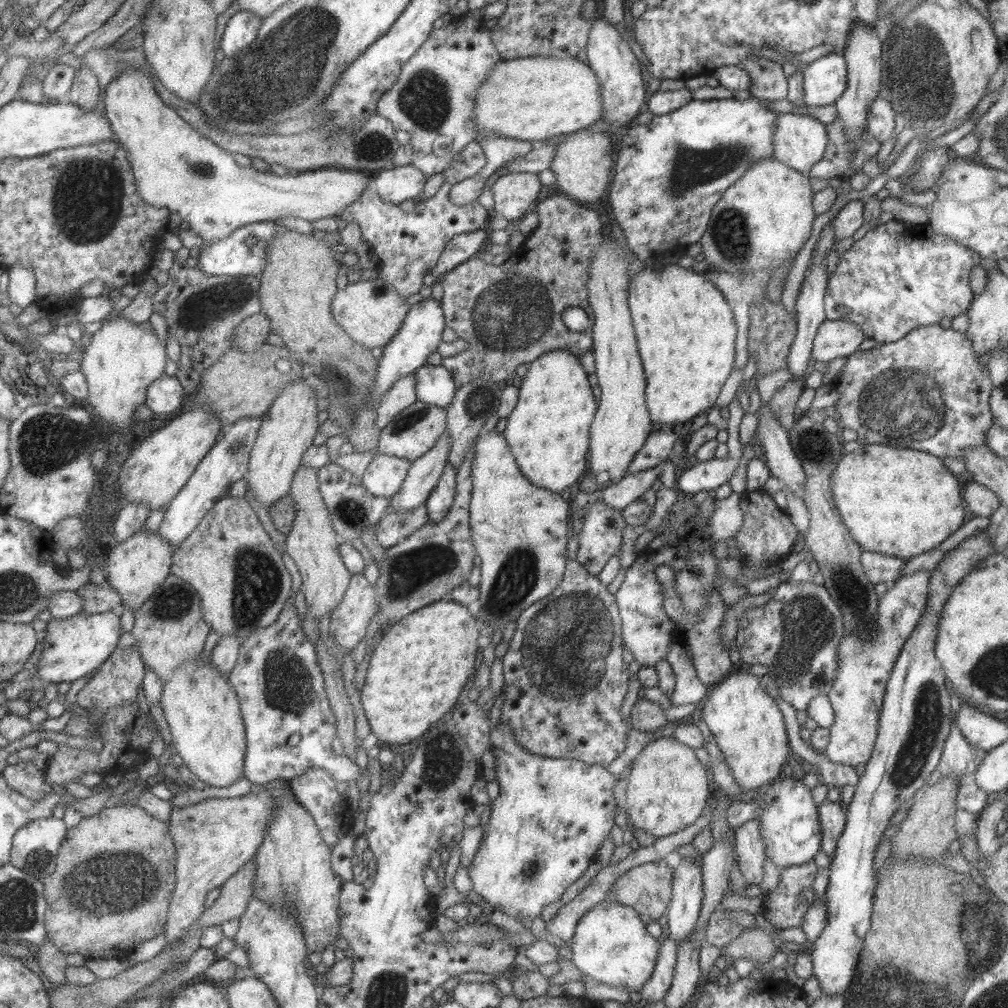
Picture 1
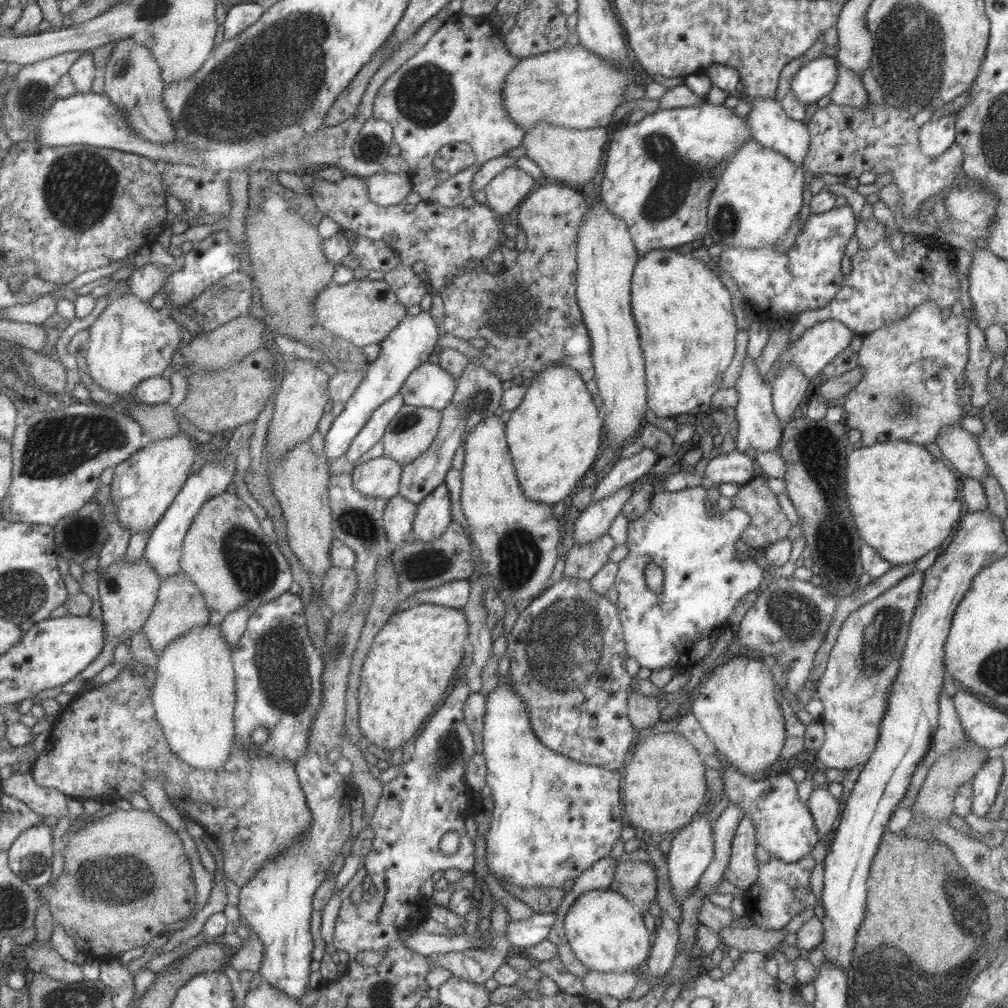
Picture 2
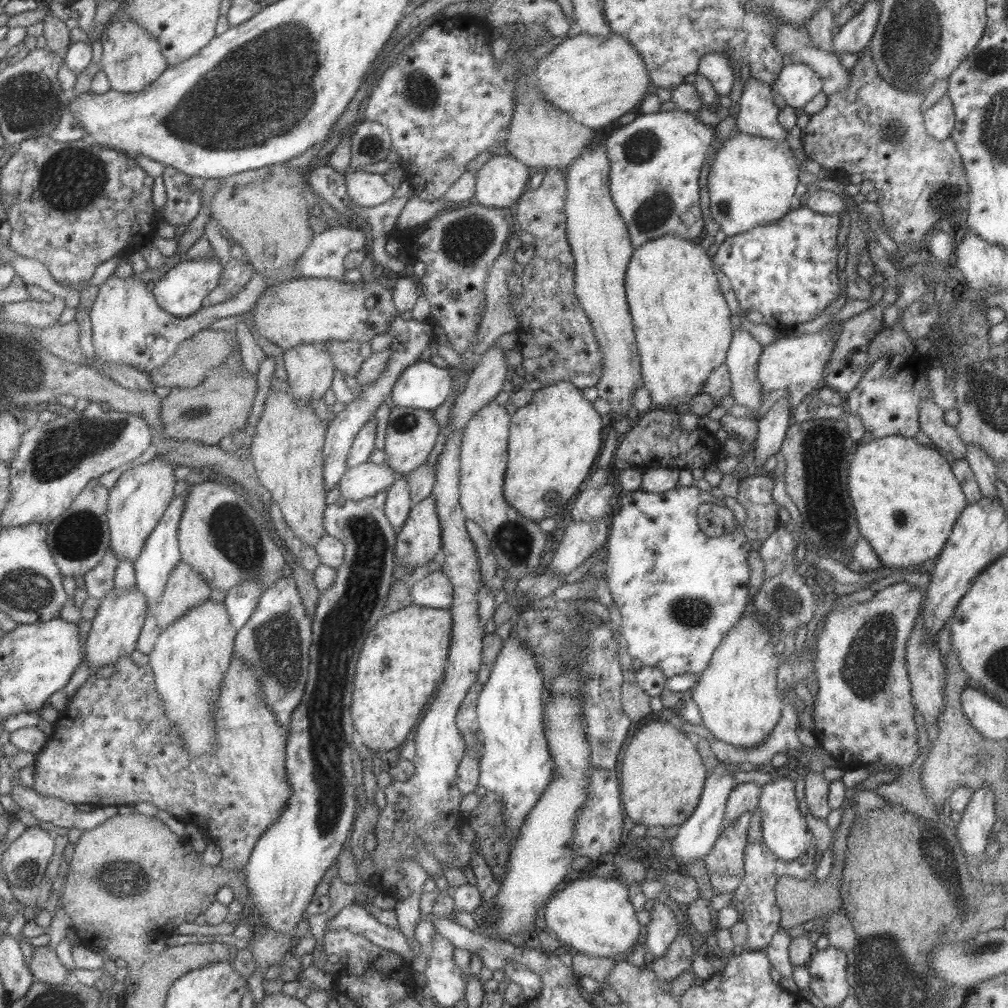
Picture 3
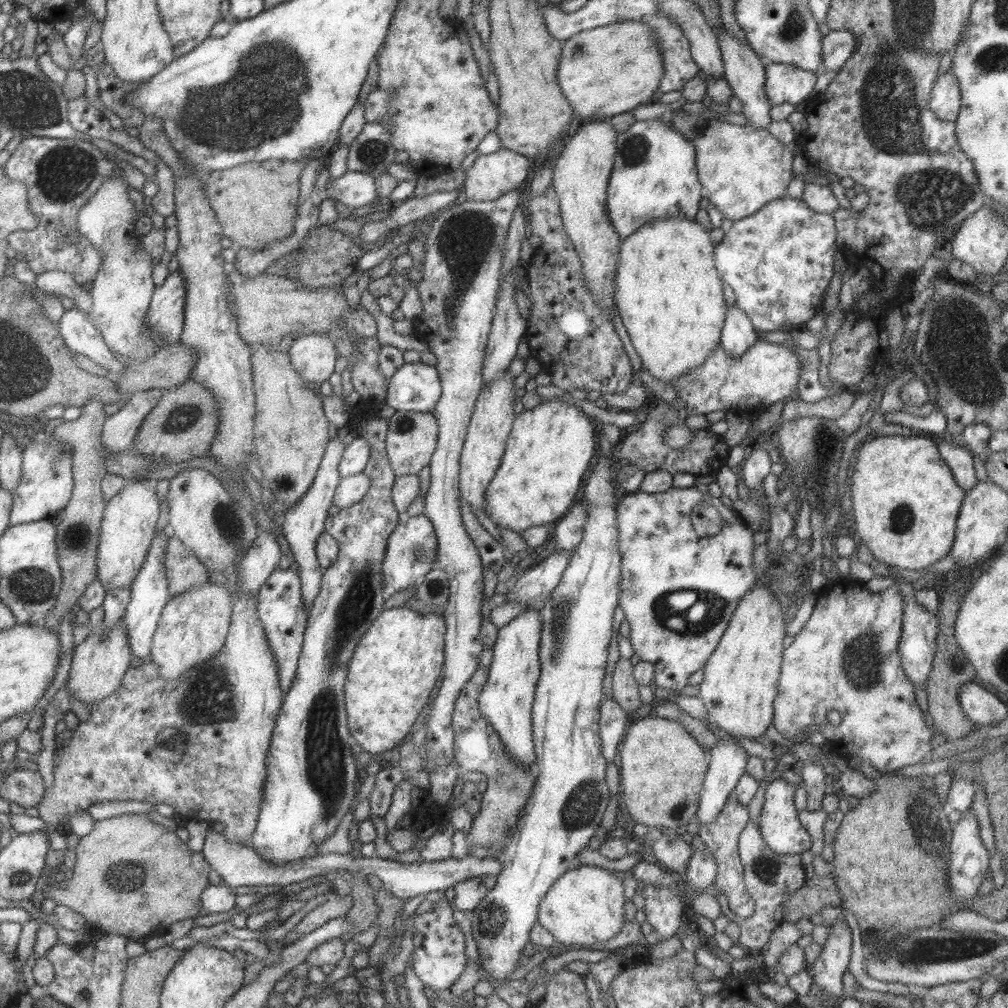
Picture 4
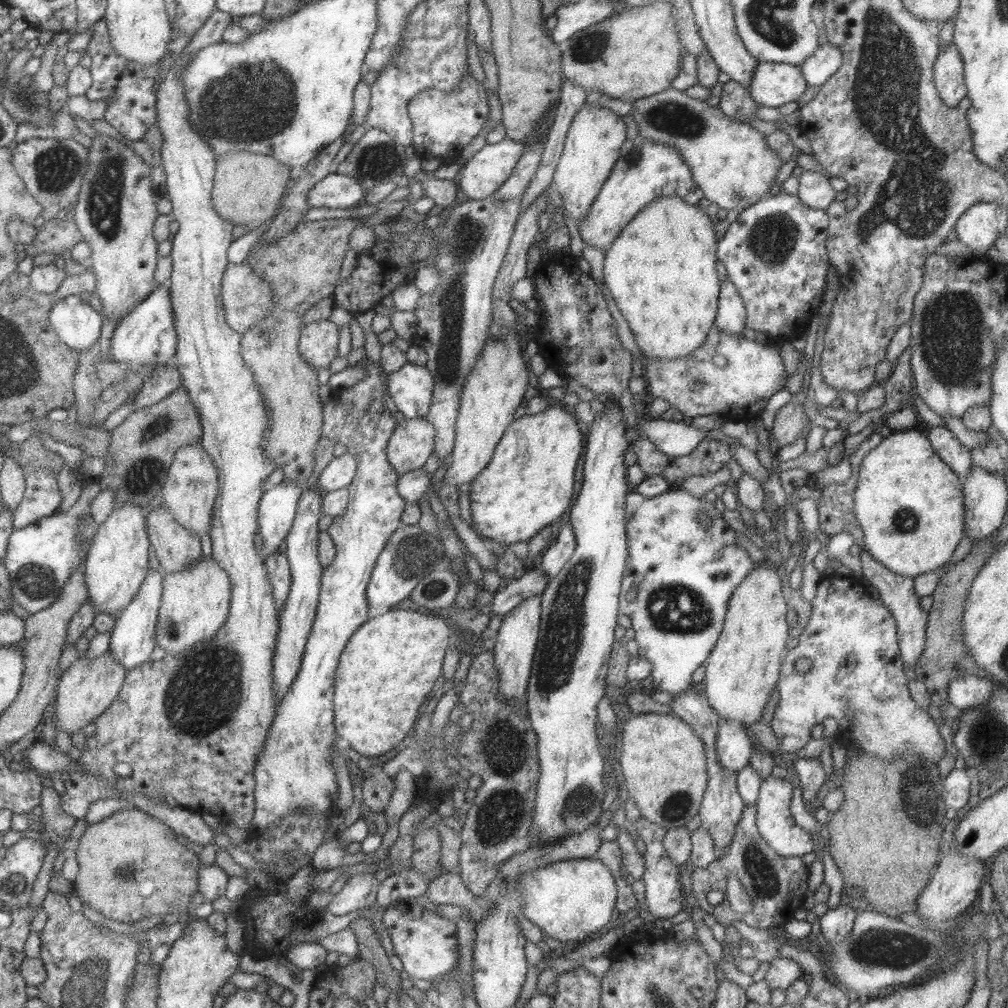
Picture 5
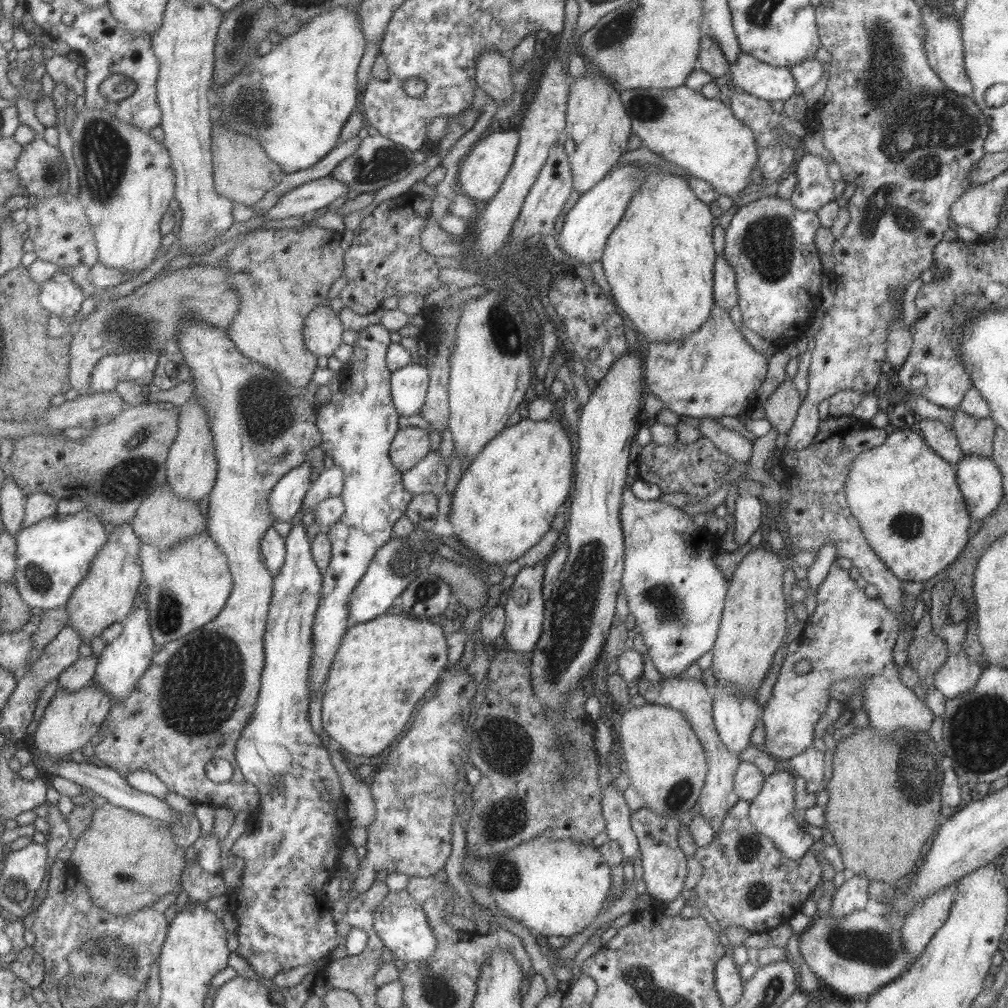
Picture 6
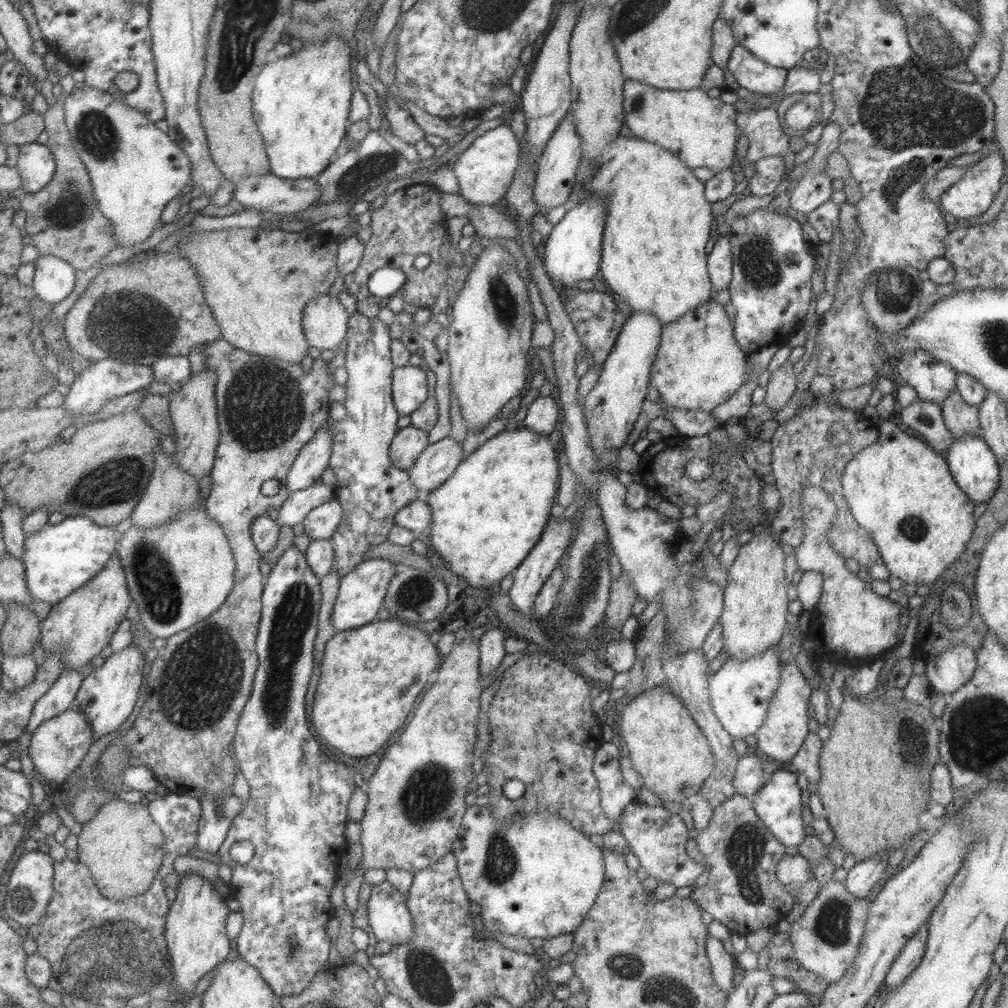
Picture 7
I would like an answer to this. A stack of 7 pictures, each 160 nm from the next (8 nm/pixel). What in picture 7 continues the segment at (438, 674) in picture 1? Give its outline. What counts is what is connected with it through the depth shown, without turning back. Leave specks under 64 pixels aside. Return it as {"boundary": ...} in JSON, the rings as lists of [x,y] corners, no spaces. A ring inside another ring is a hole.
{"boundary":[[[377,619],[351,630],[339,631],[327,640],[311,704],[311,718],[313,733],[330,753],[333,752],[329,746],[333,746],[350,758],[373,756],[373,752],[377,752],[391,738],[391,734],[401,730],[406,724],[407,714],[415,704],[417,694],[426,684],[427,675],[441,664],[433,640],[433,637],[409,628],[403,622],[377,622]]]}

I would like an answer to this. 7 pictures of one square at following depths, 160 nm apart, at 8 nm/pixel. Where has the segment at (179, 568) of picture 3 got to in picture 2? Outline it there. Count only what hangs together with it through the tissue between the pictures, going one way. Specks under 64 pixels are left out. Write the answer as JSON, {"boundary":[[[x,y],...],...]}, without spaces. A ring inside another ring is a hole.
{"boundary":[[[179,570],[160,582],[155,604],[140,631],[149,639],[151,648],[158,655],[169,641],[177,638],[177,635],[207,624],[209,611],[210,608],[206,605],[202,592],[185,573]]]}

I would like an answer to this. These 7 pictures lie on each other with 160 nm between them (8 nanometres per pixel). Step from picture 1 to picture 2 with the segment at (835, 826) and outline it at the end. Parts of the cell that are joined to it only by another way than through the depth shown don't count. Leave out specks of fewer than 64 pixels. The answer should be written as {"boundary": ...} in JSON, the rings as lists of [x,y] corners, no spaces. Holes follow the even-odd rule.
{"boundary":[[[813,784],[812,791],[807,799],[806,807],[814,820],[815,828],[821,840],[834,832],[842,812],[841,799],[833,798],[827,786]]]}

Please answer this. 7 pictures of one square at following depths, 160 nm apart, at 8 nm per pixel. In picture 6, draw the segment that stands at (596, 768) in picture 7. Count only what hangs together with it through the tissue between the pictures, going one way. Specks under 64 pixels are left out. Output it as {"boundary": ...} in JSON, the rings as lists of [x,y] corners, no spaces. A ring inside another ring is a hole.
{"boundary":[[[611,782],[604,788],[600,803],[606,822],[605,834],[620,846],[625,860],[632,860],[638,850],[638,842],[630,825],[630,811],[622,792]]]}

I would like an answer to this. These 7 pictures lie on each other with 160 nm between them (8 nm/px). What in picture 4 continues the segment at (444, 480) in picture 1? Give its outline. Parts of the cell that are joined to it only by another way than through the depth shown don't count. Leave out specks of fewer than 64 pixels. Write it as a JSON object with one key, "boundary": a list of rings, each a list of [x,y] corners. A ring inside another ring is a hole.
{"boundary":[[[423,514],[412,516],[411,518],[401,519],[388,537],[387,546],[381,565],[382,586],[391,586],[393,590],[405,590],[405,588],[416,585],[432,568],[437,558],[437,542],[433,525]]]}

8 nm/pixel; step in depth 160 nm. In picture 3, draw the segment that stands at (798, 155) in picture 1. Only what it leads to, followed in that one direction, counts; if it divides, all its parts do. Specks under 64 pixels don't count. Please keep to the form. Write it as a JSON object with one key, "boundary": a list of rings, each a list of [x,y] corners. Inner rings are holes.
{"boundary":[[[753,75],[744,80],[743,89],[738,100],[738,113],[736,115],[736,128],[740,133],[753,136],[772,138],[778,141],[785,141],[787,130],[777,122],[778,108],[773,102],[773,93],[770,86],[758,80]]]}

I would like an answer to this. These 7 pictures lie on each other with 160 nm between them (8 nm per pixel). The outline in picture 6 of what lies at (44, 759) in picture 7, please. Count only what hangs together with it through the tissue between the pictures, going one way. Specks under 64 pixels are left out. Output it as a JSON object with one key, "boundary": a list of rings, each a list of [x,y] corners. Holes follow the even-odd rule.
{"boundary":[[[93,680],[75,693],[67,694],[63,687],[58,687],[37,724],[33,744],[49,758],[66,759],[73,750],[81,750],[89,742],[89,738],[97,734],[110,708],[108,694],[97,687]]]}

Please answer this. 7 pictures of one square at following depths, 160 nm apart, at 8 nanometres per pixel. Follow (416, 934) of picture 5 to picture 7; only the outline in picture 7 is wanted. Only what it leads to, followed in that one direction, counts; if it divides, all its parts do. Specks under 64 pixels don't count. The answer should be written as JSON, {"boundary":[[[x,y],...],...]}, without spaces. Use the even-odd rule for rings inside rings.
{"boundary":[[[386,881],[372,886],[366,903],[367,919],[377,941],[383,940],[391,946],[407,944],[413,925],[404,900],[404,895]]]}

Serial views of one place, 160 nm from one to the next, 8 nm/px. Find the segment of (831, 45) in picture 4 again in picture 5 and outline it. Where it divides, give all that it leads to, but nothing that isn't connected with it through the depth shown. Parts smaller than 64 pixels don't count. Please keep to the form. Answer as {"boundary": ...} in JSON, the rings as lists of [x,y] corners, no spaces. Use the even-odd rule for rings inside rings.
{"boundary":[[[830,42],[818,46],[800,65],[807,86],[821,86],[841,66],[841,52]]]}

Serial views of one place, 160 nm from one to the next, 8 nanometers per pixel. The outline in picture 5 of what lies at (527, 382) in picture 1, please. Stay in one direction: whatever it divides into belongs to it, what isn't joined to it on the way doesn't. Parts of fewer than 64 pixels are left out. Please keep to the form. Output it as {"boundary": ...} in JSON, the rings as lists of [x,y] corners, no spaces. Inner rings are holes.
{"boundary":[[[547,408],[540,414],[513,420],[497,442],[489,464],[481,474],[477,474],[474,482],[469,483],[469,508],[476,534],[507,547],[509,544],[527,543],[541,528],[559,518],[573,496],[573,476],[581,450],[581,434],[570,409]]]}

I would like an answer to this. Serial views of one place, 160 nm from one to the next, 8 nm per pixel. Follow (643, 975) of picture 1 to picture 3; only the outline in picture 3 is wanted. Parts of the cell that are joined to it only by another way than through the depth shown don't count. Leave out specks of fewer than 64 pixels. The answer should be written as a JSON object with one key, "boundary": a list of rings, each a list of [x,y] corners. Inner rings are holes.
{"boundary":[[[582,872],[577,880],[565,884],[563,890],[555,892],[539,916],[539,925],[552,933],[565,945],[570,953],[579,953],[589,958],[622,960],[642,941],[644,929],[638,924],[633,906],[628,900],[628,888],[617,877],[601,878],[596,874]]]}

